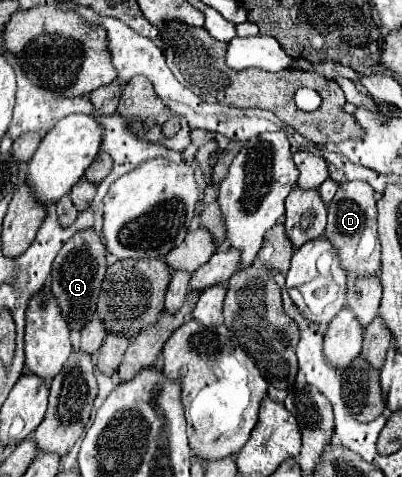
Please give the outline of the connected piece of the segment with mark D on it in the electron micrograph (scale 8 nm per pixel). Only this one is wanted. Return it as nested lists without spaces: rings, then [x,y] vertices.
[[[342,182],[336,196],[328,206],[328,226],[326,238],[338,248],[342,268],[348,272],[350,284],[366,274],[376,274],[380,270],[380,240],[376,230],[376,192],[368,182]]]

